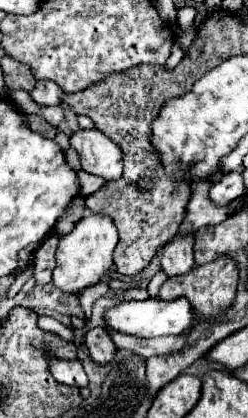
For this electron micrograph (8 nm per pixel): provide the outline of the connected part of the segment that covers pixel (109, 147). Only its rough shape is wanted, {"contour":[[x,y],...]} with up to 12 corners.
{"contour":[[98,129],[70,137],[82,169],[122,175],[122,151]]}

